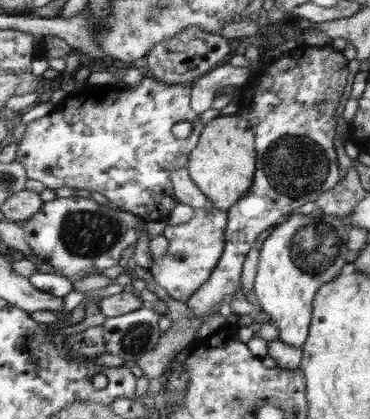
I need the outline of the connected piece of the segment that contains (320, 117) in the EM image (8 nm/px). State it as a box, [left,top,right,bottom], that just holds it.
[185,44,348,316]

